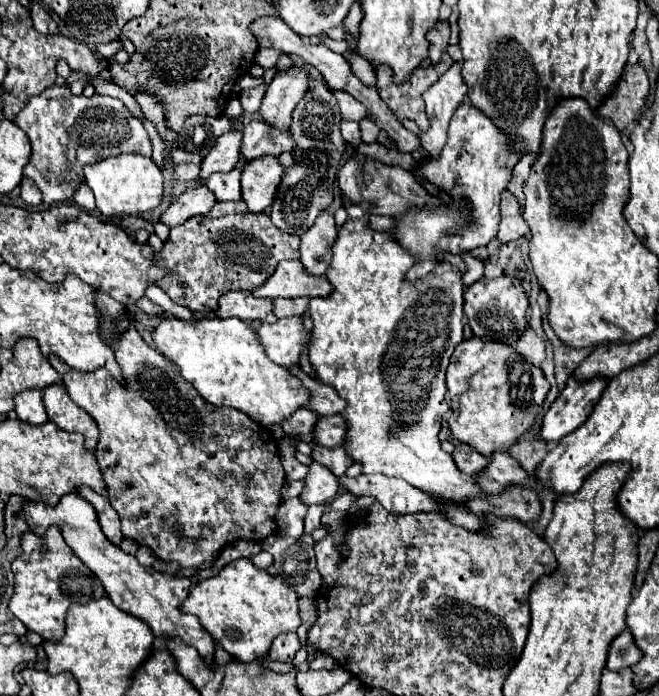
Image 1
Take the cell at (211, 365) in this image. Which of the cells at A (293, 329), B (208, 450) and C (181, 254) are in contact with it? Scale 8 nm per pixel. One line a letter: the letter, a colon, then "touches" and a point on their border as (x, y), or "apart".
A: touches (266, 352)
B: touches (203, 397)
C: touches (204, 315)

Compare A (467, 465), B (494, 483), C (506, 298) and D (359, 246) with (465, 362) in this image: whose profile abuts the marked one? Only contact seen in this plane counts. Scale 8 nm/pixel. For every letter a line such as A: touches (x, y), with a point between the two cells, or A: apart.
A: touches (472, 447)
B: touches (495, 451)
C: touches (493, 340)
D: touches (445, 375)

